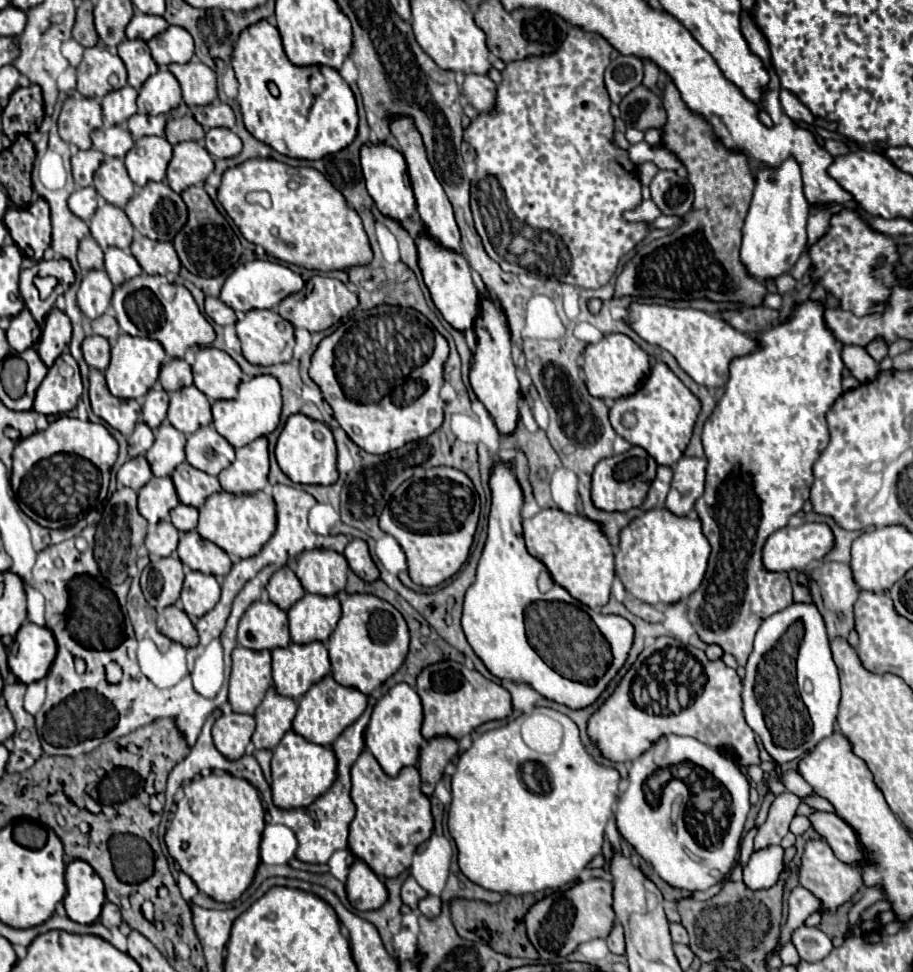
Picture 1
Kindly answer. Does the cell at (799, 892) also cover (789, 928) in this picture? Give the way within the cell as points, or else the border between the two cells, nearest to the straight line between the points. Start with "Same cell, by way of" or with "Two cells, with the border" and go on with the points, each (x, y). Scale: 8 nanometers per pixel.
Same cell, by way of (793, 901)

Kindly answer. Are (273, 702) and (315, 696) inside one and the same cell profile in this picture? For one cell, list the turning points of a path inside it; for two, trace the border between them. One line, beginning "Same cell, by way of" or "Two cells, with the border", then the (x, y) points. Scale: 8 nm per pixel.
Two cells, with the border (292, 729), (292, 723), (295, 719), (298, 708), (297, 701)

